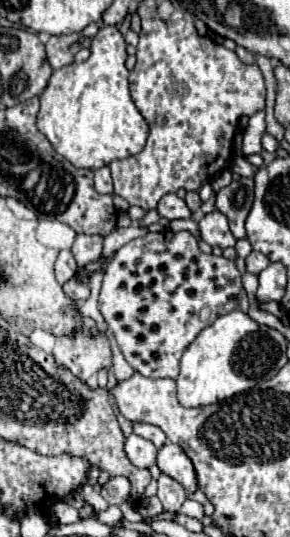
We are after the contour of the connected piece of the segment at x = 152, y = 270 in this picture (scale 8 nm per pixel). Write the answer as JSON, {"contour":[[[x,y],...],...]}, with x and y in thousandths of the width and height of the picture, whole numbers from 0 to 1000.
{"contour":[[[510,432],[421,458],[372,488],[338,574],[386,615],[434,674],[510,704],[607,704],[614,674],[648,641],[752,588],[800,581],[828,562],[834,521],[814,492],[772,477],[703,473],[655,432]]]}

